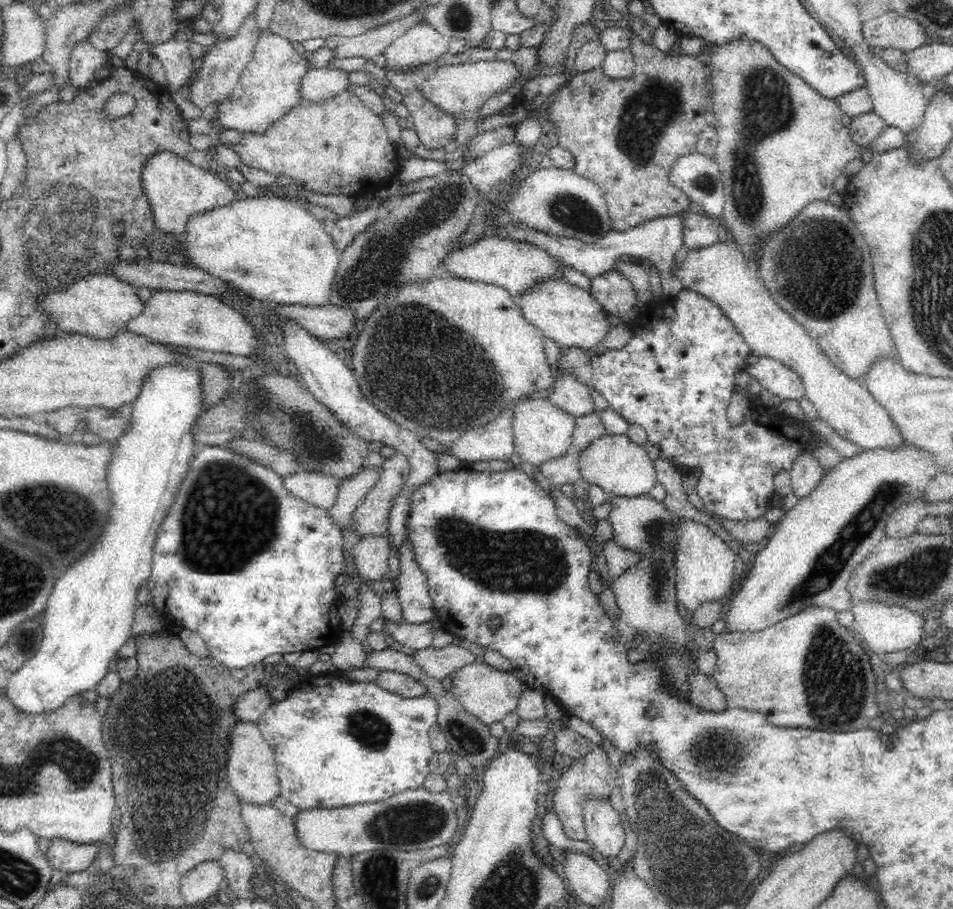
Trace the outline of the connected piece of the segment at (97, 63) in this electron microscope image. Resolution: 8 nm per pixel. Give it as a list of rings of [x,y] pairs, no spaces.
[[[78,41],[70,51],[68,61],[68,88],[73,91],[87,87],[97,71],[105,66],[108,52],[97,49],[88,41]]]

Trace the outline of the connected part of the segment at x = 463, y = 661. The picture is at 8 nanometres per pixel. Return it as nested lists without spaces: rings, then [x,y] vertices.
[[[452,644],[446,648],[434,649],[431,646],[426,650],[418,650],[413,657],[428,676],[445,684],[449,683],[460,668],[479,662],[478,656],[471,651]]]

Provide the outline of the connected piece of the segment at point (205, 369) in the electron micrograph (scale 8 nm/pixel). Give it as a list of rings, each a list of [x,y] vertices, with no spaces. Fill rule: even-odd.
[[[200,363],[198,370],[198,382],[201,392],[201,412],[212,410],[224,397],[232,383],[232,376],[229,376],[226,367],[220,364]]]

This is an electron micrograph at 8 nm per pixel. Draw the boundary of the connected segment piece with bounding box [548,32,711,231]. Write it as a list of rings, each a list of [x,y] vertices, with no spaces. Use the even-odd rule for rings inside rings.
[[[630,33],[629,50],[634,68],[626,79],[592,78],[590,72],[578,73],[565,84],[548,111],[555,122],[559,145],[574,157],[573,171],[598,185],[606,199],[612,228],[627,231],[633,226],[660,217],[681,215],[693,205],[667,177],[668,169],[683,154],[695,151],[698,134],[709,124],[705,118],[710,100],[709,70],[695,56],[668,57],[670,52],[643,43]]]

